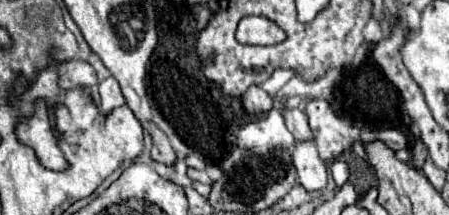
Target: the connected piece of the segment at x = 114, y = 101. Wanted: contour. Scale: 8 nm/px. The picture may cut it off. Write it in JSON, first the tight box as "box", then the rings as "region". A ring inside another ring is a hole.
{"box":[99,77,125,117],"region":[[[113,77],[105,79],[105,81],[99,85],[99,93],[101,93],[101,111],[103,111],[105,117],[107,117],[115,107],[119,107],[119,105],[125,103],[125,97],[121,95],[119,83],[117,83],[117,79],[113,79]]]}

